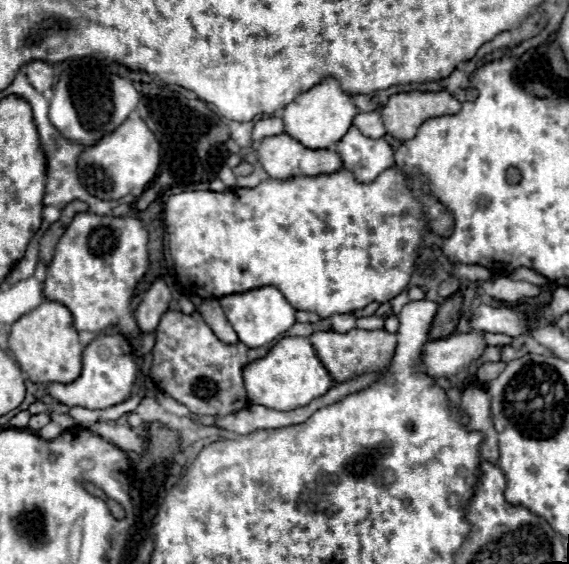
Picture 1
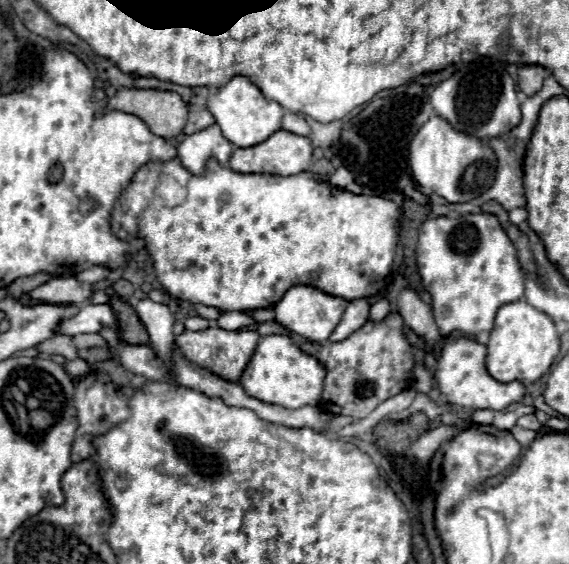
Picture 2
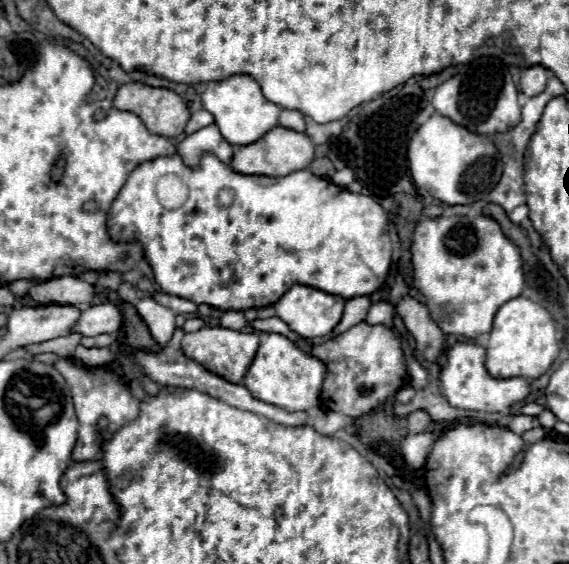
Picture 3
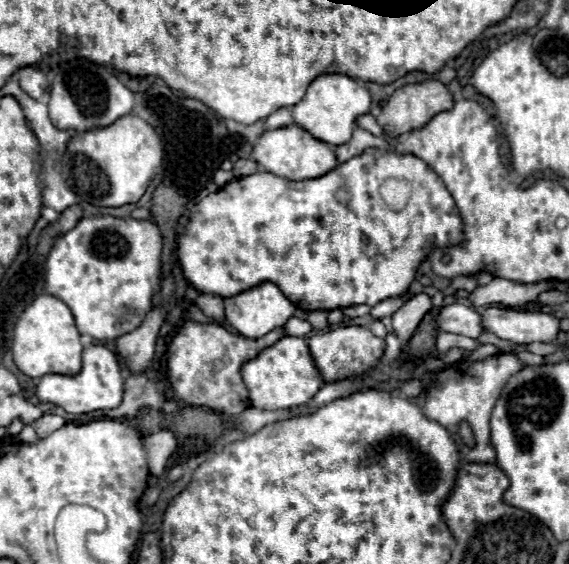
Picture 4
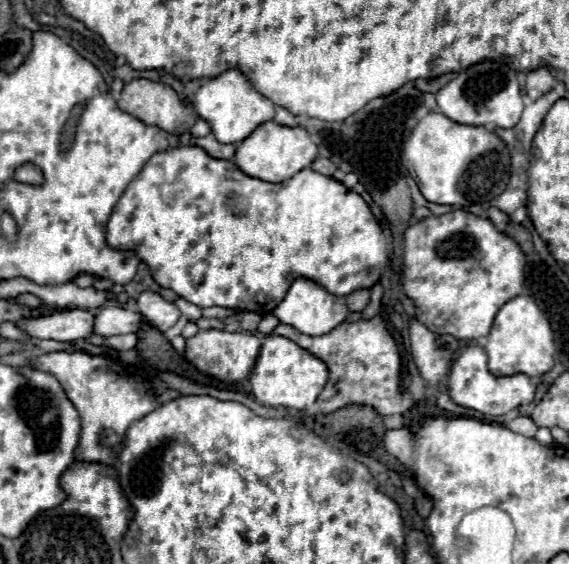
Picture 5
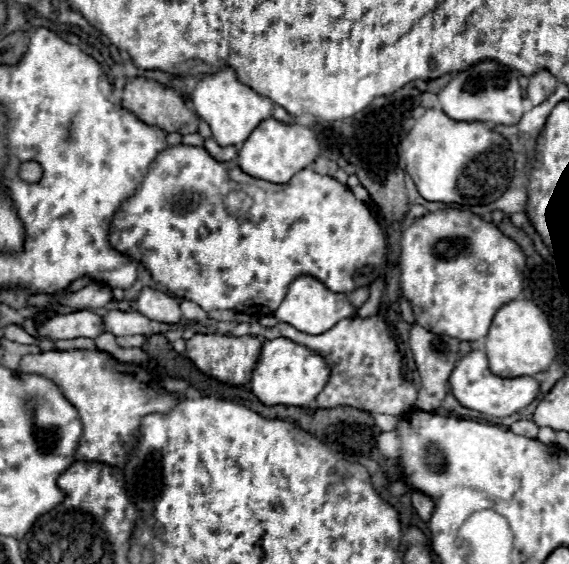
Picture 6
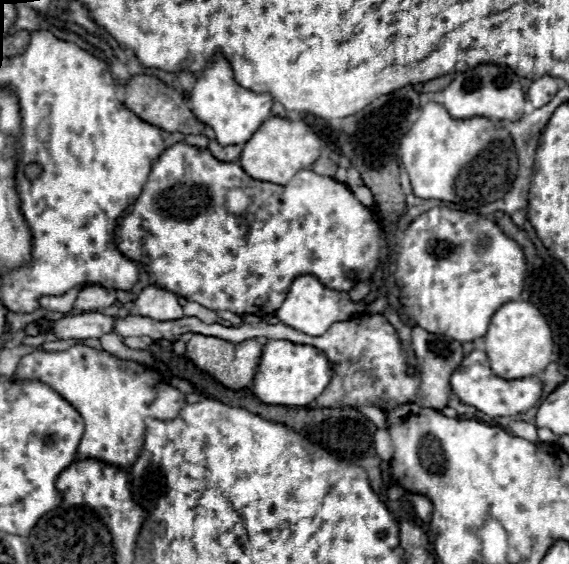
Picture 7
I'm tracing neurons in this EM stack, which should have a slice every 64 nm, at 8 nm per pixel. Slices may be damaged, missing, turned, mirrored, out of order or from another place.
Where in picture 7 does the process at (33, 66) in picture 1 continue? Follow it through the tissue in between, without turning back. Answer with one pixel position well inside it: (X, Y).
(542, 90)

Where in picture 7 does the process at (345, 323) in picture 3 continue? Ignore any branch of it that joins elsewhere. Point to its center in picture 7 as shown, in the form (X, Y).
(360, 292)

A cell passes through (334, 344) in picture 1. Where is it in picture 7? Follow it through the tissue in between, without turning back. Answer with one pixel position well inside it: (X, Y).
(234, 364)

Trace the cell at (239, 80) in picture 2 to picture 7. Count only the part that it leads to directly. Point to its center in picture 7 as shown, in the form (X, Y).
(235, 113)

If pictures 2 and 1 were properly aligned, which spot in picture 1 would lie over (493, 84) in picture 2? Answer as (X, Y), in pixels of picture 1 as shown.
(75, 84)

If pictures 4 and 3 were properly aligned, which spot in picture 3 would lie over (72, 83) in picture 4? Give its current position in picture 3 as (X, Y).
(496, 83)

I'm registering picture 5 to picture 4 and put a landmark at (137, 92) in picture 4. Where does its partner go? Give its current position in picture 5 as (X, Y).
(431, 92)

